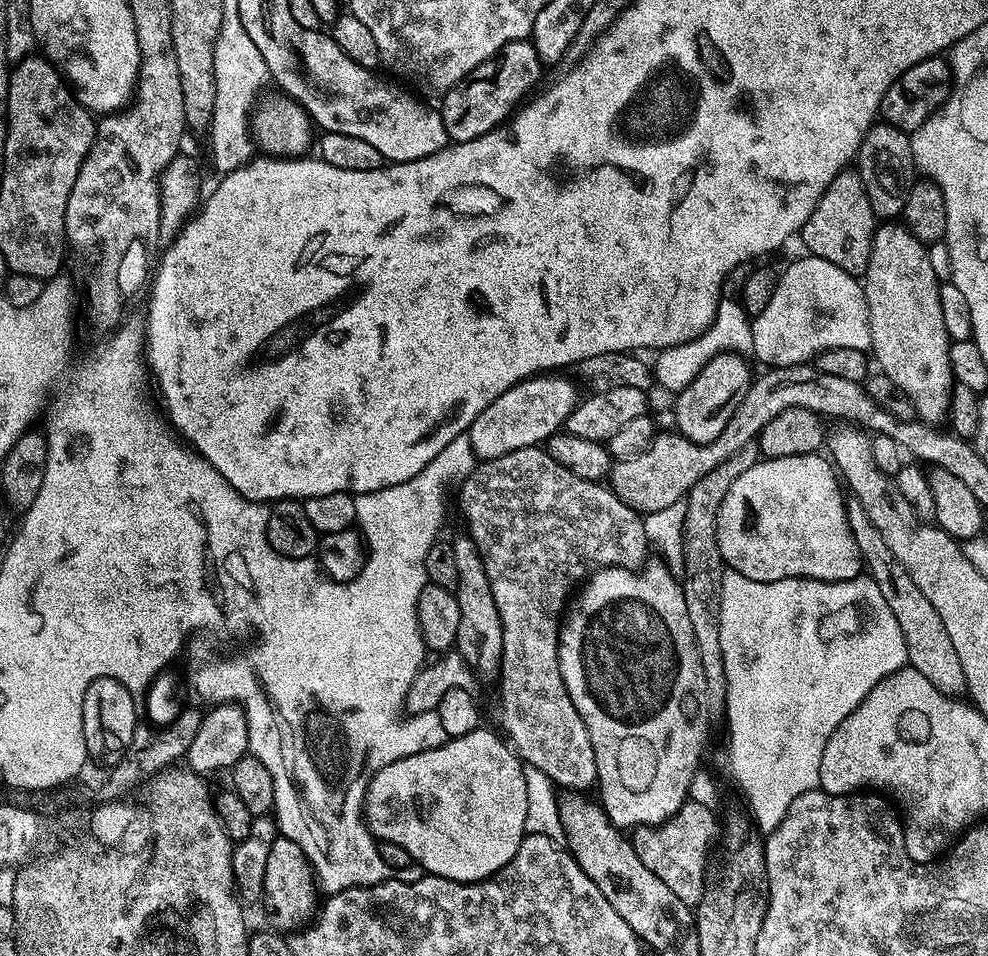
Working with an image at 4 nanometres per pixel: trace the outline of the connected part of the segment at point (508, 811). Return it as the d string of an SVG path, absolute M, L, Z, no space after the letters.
M481 726L465 736L445 739L437 744L434 750L410 754L410 758L400 758L398 762L392 762L390 766L376 772L374 778L368 784L368 793L364 799L364 818L368 822L368 829L377 841L394 842L394 846L402 846L402 850L406 850L406 854L410 854L412 861L419 864L429 876L450 878L454 882L462 882L463 884L482 882L499 873L513 860L518 846L521 845L527 833L525 824L526 814L529 812L529 795L526 786L530 782L526 777L525 765L499 733L496 735L486 728Z

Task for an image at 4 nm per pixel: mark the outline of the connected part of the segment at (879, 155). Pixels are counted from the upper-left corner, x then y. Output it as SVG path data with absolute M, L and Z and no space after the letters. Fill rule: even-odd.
M883 122L873 124L860 144L854 164L866 186L872 213L884 222L899 217L906 206L906 198L910 198L910 190L916 185L918 179L918 169L916 159L912 156L909 133L895 128L892 124Z

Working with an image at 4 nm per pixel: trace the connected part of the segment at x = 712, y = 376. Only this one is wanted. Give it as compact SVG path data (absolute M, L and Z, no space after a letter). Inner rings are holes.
M723 352L702 366L698 378L694 378L694 382L686 385L675 397L675 431L699 444L714 442L714 438L722 434L722 426L730 422L730 414L734 414L742 398L746 398L754 379L754 371L744 360L747 359L739 352Z

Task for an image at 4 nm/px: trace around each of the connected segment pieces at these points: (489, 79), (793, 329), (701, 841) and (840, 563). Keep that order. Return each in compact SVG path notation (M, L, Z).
M531 39L510 42L501 52L482 62L465 80L443 93L444 108L439 109L439 114L449 141L470 142L501 127L517 111L519 100L539 82L544 71L545 65Z
M804 254L801 260L794 261L784 273L781 271L777 275L774 295L770 297L770 303L766 306L766 310L762 310L762 314L751 317L751 321L751 355L757 356L768 368L807 364L815 361L820 353L835 348L862 350L867 353L872 346L870 314L866 306L863 283L846 270L834 266L834 262L811 254Z
M687 799L663 824L635 829L630 836L638 858L642 858L646 867L658 874L658 878L674 890L675 896L689 906L695 906L704 899L706 877L710 872L708 847L716 836L716 815L713 809L698 806L698 802Z
M815 452L802 454L801 456L791 456L790 458L774 458L773 460L761 458L757 460L754 466L750 466L750 470L746 470L746 474L741 474L737 481L734 482L734 486L730 486L730 491L726 494L726 498L722 500L722 510L718 510L718 548L722 550L722 558L725 565L735 575L745 576L754 582L778 582L782 578L802 578L803 576L811 580L838 582L839 580L849 580L859 576L862 572L860 547L858 542L854 540L854 534L850 530L846 496L842 491L838 473L831 459Z

